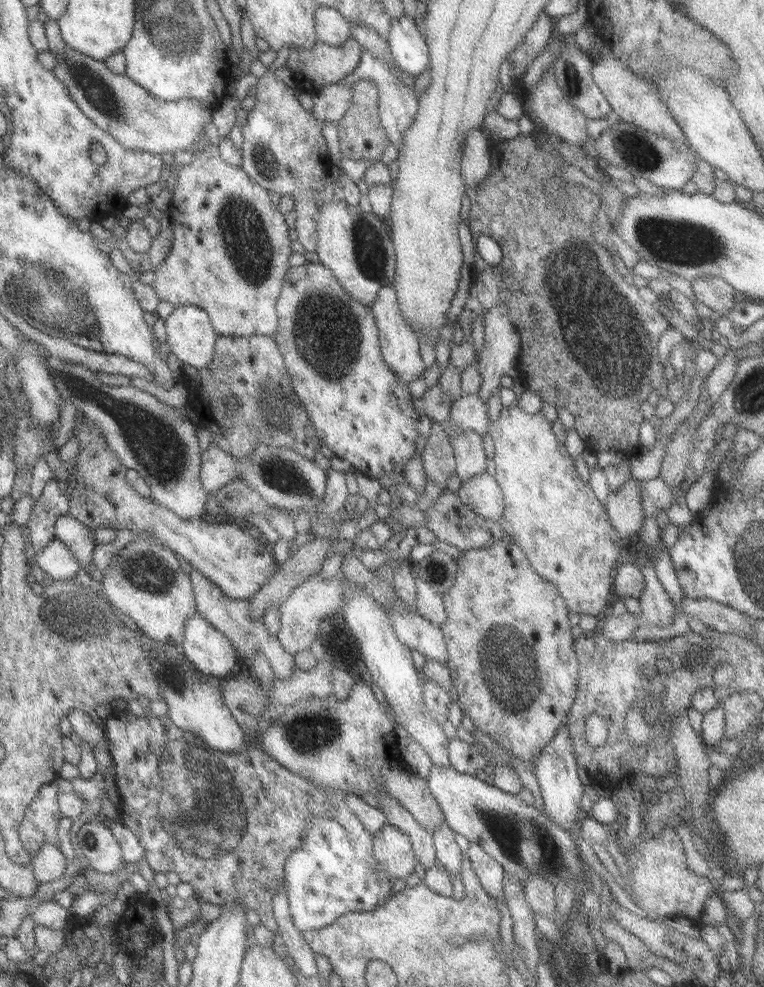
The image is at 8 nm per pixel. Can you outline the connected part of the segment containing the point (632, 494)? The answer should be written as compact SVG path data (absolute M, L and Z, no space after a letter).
M633 478L625 481L617 492L609 492L603 503L610 525L624 541L637 534L642 525L642 508L636 482Z

